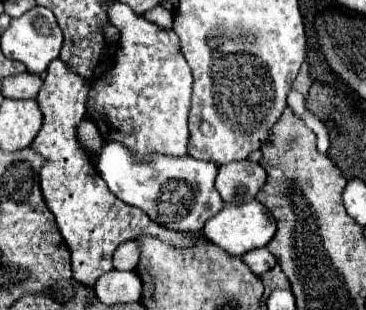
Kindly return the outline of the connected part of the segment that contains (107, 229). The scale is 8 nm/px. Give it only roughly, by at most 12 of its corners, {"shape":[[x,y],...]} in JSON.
{"shape":[[60,58],[36,98],[44,202],[94,284],[160,226],[112,196],[82,148],[88,80]]}

